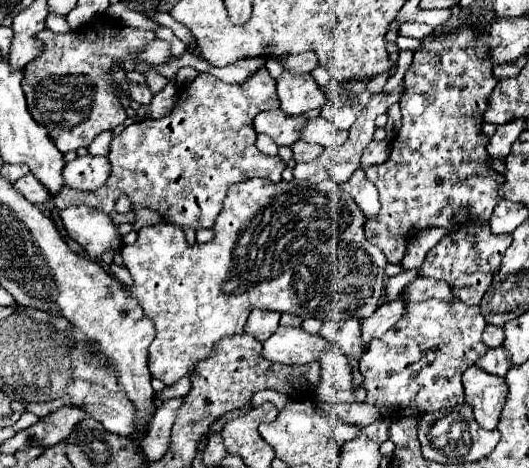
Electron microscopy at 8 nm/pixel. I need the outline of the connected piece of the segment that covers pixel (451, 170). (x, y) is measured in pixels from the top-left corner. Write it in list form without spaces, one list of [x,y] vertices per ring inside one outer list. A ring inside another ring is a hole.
[[[466,24],[456,34],[444,34],[424,40],[424,48],[414,54],[412,66],[408,68],[404,78],[406,92],[404,98],[400,98],[402,128],[392,140],[390,158],[382,166],[366,170],[366,176],[378,188],[382,202],[376,218],[366,220],[366,238],[376,244],[392,264],[400,264],[408,240],[420,230],[450,228],[452,218],[464,206],[470,206],[470,220],[490,220],[494,206],[500,202],[498,188],[502,186],[502,176],[486,166],[488,136],[484,136],[480,130],[482,114],[488,106],[488,96],[498,84],[498,80],[492,74],[492,62],[486,56],[486,50],[482,46],[470,46],[472,38],[476,36],[478,28]]]

